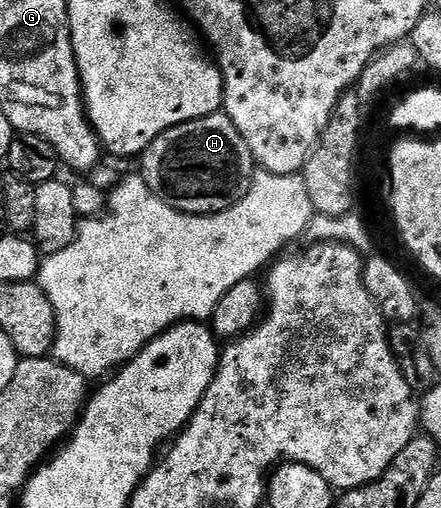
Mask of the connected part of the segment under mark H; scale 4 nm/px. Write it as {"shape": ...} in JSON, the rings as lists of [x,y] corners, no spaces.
{"shape":[[[224,111],[183,122],[155,138],[139,157],[139,174],[156,196],[192,216],[214,216],[235,206],[253,181],[255,161],[247,142]]]}

